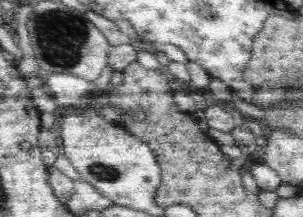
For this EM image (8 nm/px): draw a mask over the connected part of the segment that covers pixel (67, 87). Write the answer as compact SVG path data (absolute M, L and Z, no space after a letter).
M107 65L100 77L93 83L70 73L50 73L45 86L60 107L69 108L70 105L80 102L83 96L89 92L107 93L112 87L111 78L113 73L113 68Z

